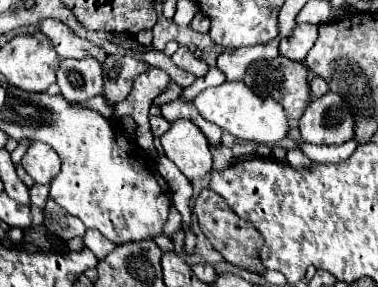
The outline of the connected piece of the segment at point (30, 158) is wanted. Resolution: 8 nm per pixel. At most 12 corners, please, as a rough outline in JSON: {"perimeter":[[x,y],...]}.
{"perimeter":[[32,142],[20,164],[50,184],[62,162],[48,144]]}

